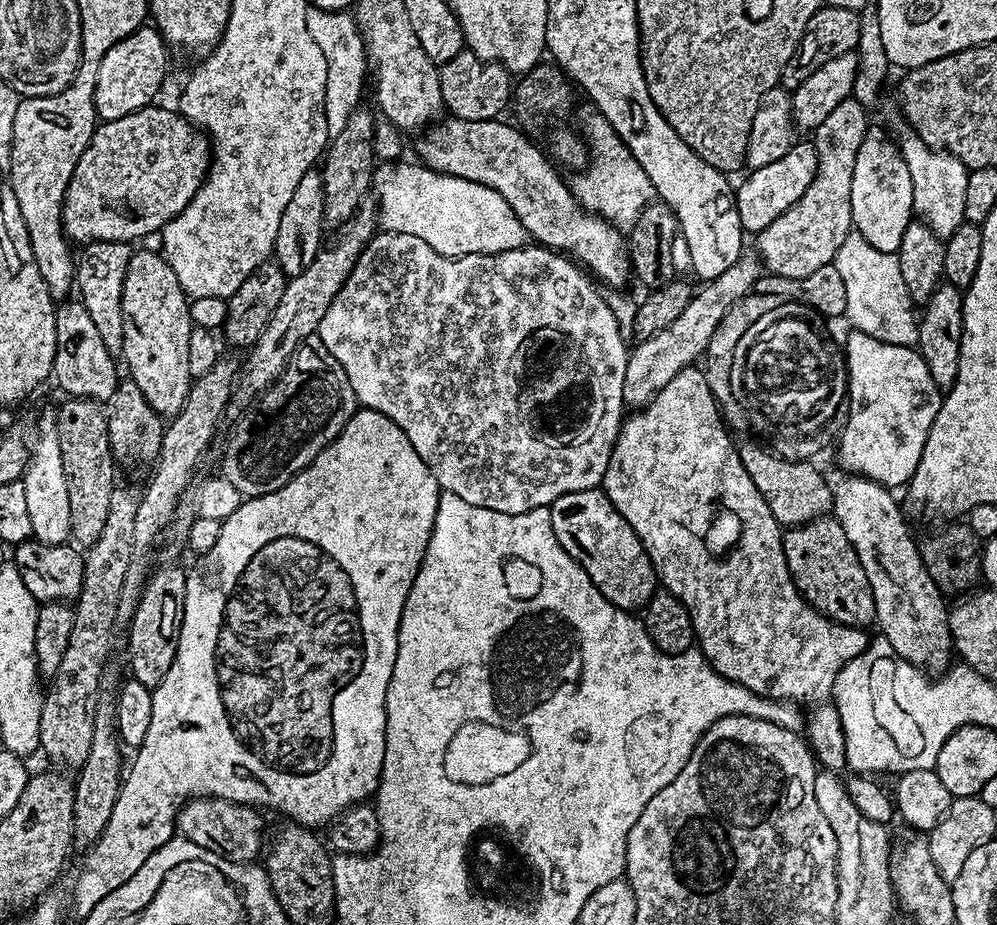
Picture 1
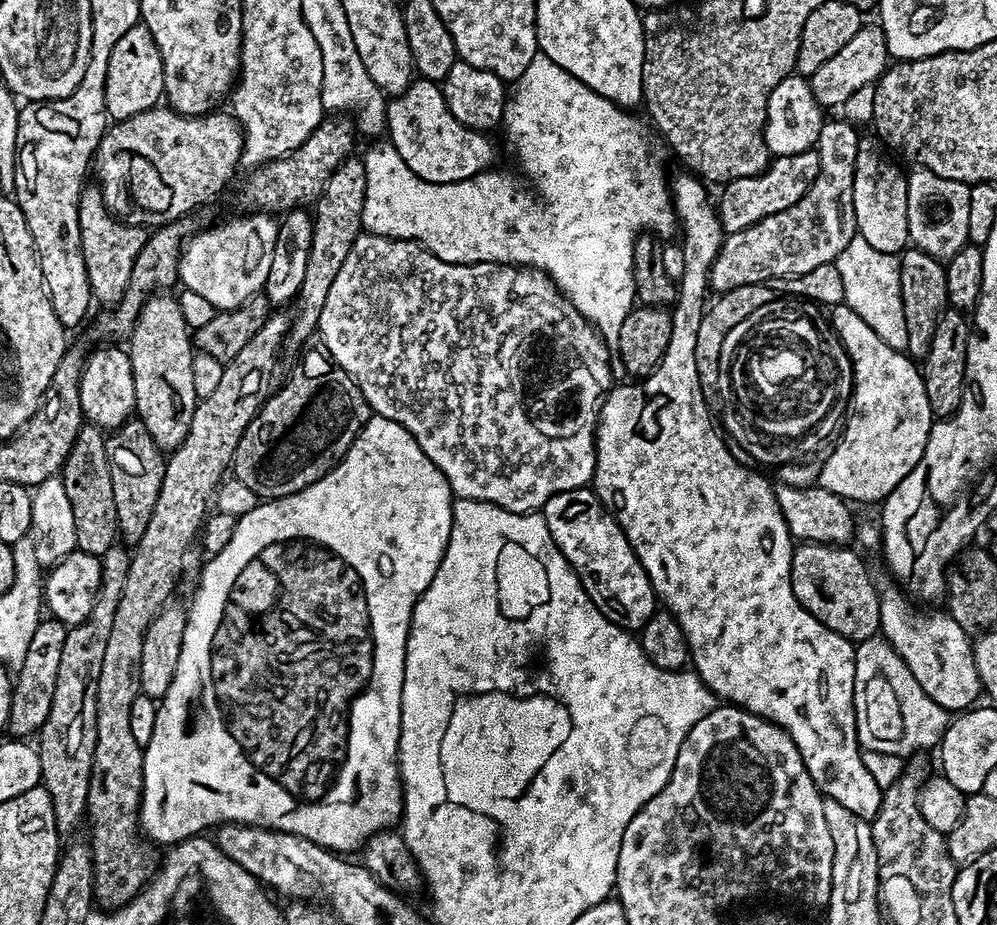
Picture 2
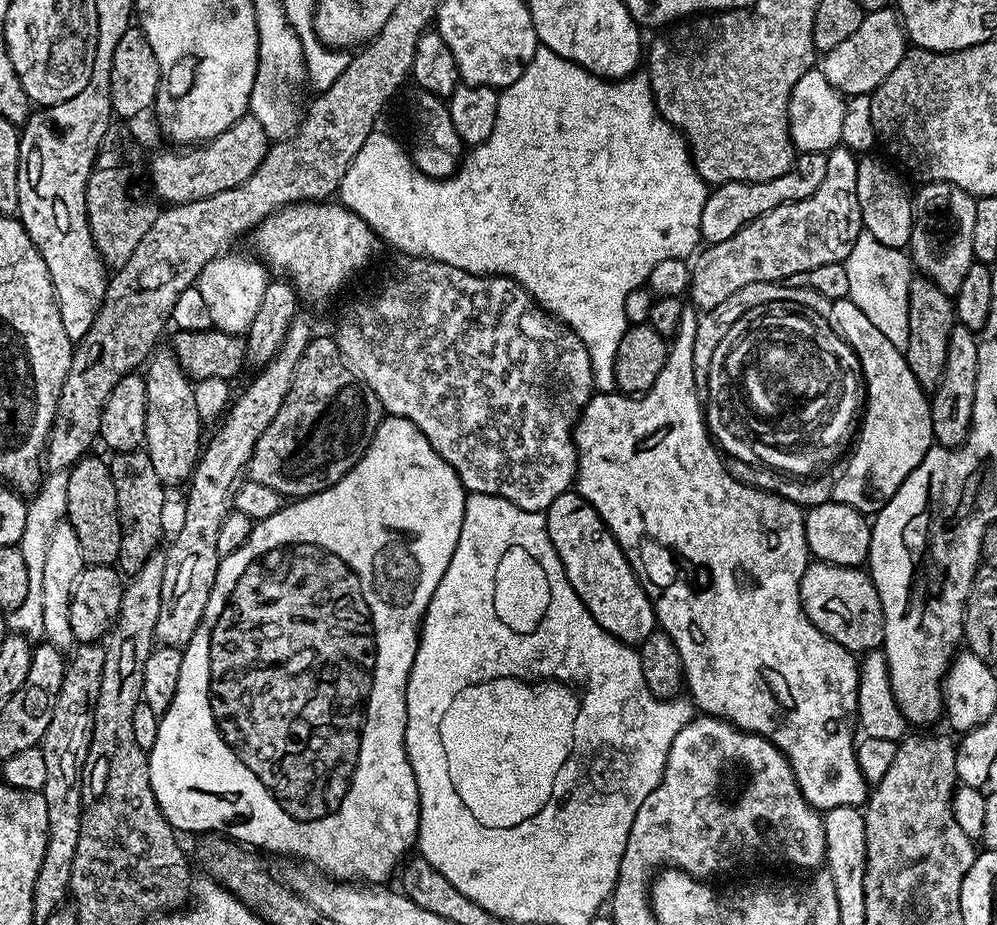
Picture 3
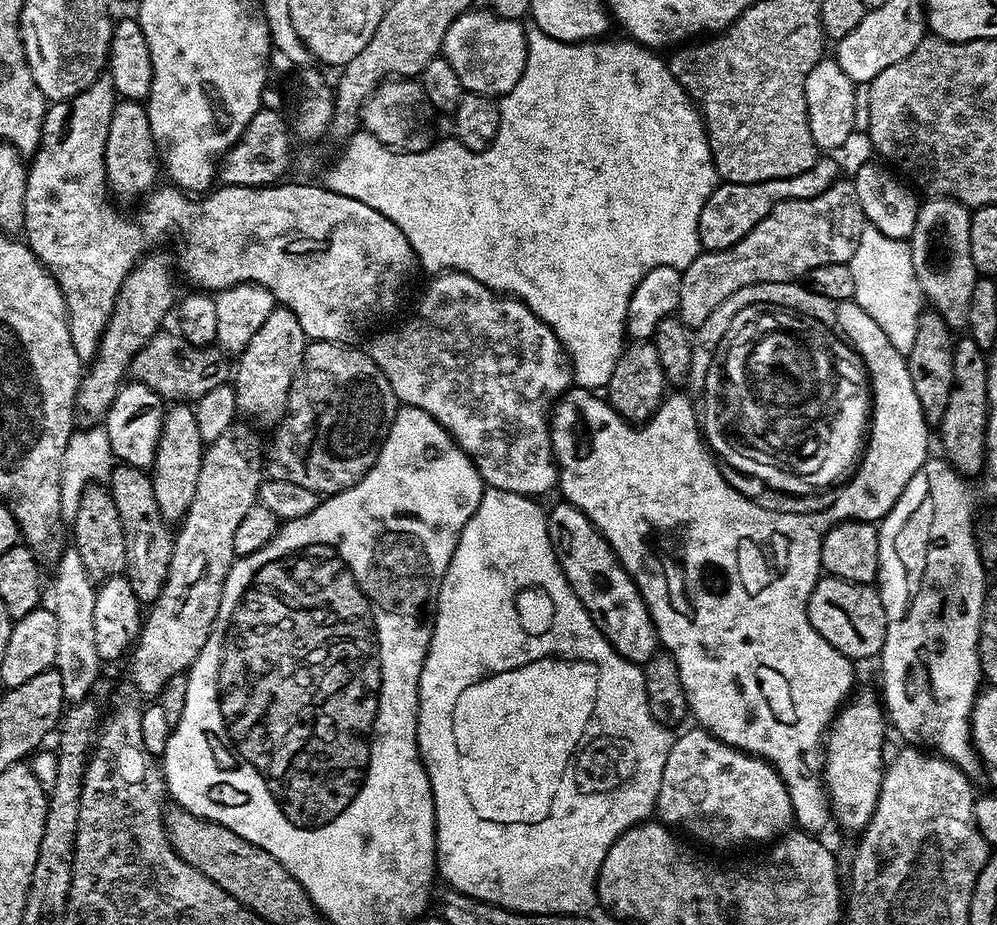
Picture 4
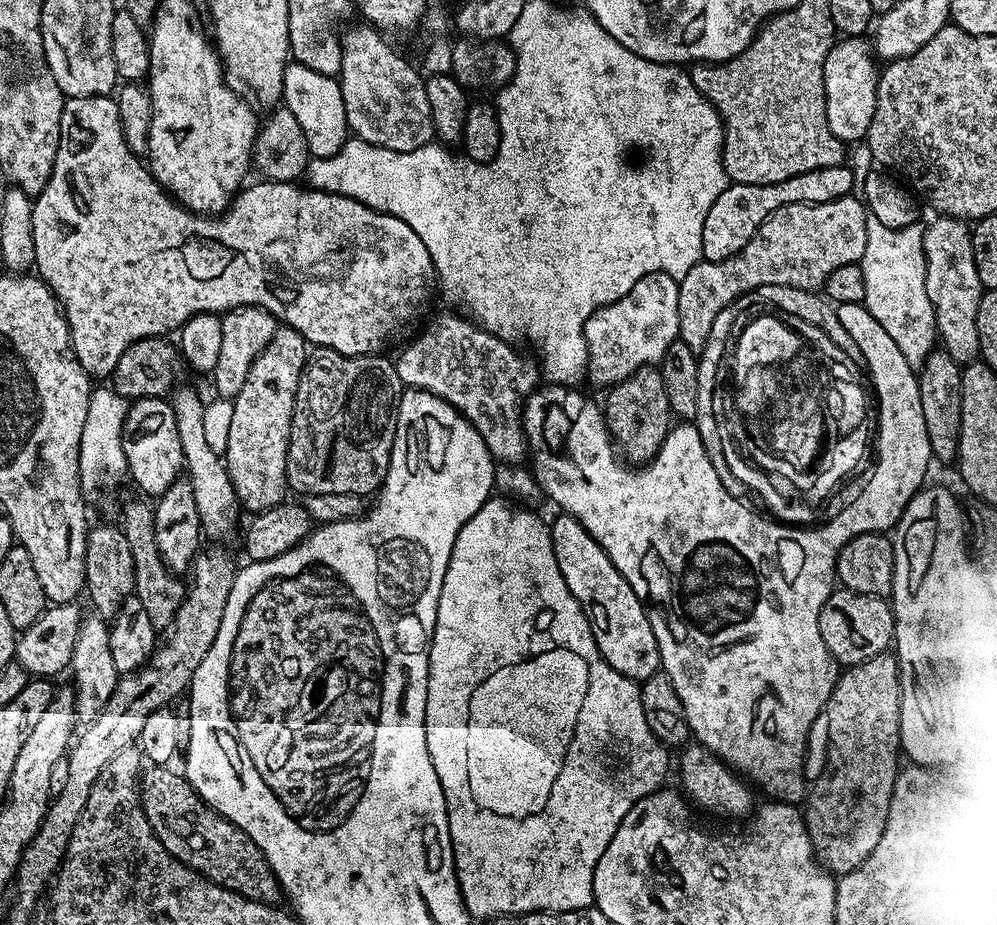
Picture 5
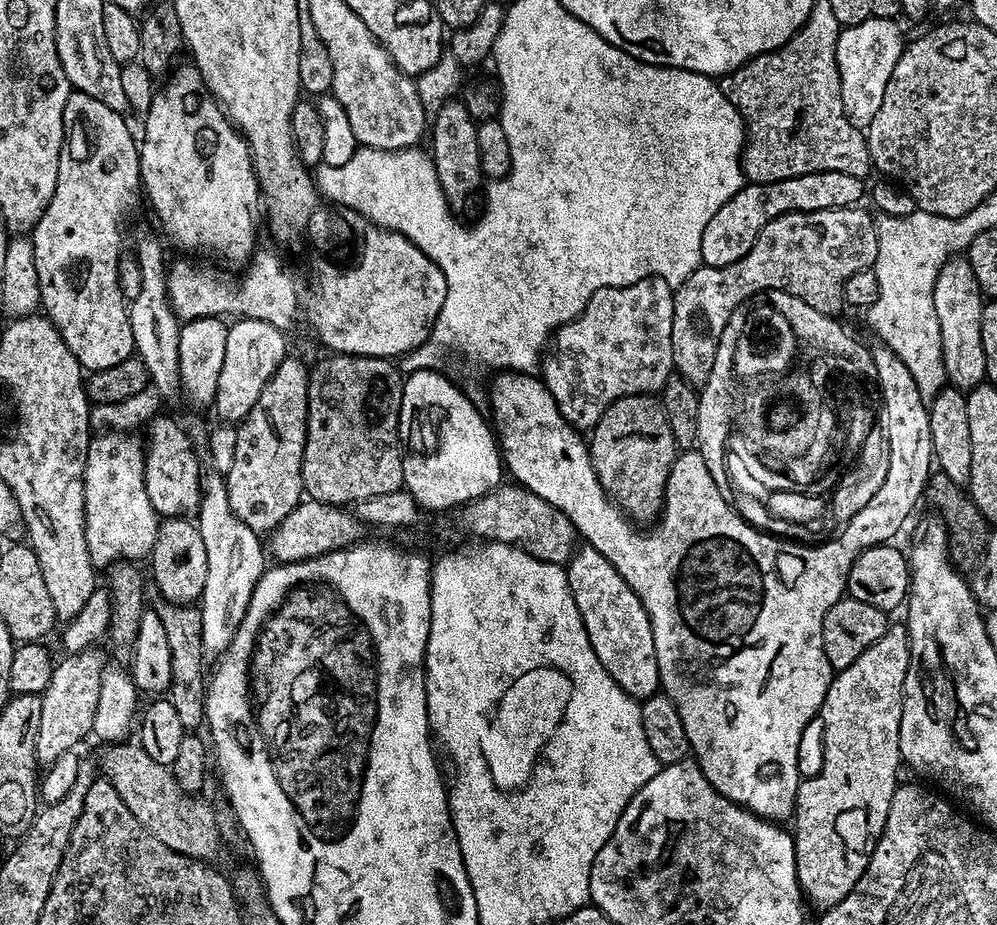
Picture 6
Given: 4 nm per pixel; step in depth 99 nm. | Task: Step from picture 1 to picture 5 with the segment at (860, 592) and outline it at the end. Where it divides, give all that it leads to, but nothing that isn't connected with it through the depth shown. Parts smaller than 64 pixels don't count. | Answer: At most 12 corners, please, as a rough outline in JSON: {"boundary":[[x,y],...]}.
{"boundary":[[841,587],[818,630],[837,665],[888,652],[896,627],[885,597]]}

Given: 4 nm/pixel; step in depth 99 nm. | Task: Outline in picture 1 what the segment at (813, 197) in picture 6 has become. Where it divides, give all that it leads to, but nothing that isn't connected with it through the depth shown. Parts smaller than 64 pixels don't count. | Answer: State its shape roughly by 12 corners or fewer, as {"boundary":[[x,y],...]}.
{"boundary":[[793,143],[735,189],[745,233],[786,214],[818,170],[815,143]]}

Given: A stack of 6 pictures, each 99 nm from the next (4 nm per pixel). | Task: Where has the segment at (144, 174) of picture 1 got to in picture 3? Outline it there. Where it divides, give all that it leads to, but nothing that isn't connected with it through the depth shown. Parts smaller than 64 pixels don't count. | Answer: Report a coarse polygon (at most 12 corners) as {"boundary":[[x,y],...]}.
{"boundary":[[250,114],[175,156],[152,160],[165,205],[230,190],[268,154]]}

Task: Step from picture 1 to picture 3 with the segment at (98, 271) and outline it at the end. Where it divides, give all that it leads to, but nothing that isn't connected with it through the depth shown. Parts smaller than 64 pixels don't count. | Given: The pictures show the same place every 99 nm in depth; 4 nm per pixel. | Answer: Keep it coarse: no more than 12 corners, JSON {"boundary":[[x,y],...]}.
{"boundary":[[109,124],[86,186],[88,225],[112,270],[154,226],[128,189],[136,144]]}

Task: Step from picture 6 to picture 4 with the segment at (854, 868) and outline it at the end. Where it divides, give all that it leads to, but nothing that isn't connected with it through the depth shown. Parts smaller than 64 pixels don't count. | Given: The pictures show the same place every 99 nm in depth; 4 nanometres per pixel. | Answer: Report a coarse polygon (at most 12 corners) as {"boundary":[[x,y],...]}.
{"boundary":[[858,692],[826,733],[831,819],[863,833],[878,806],[886,713]]}

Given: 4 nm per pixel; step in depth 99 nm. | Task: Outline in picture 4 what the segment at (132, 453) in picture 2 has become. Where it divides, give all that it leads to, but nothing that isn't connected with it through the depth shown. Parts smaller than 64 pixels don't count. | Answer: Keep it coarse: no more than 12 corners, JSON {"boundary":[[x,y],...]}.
{"boundary":[[115,465],[108,489],[126,538],[124,575],[141,605],[173,557],[151,475]]}

